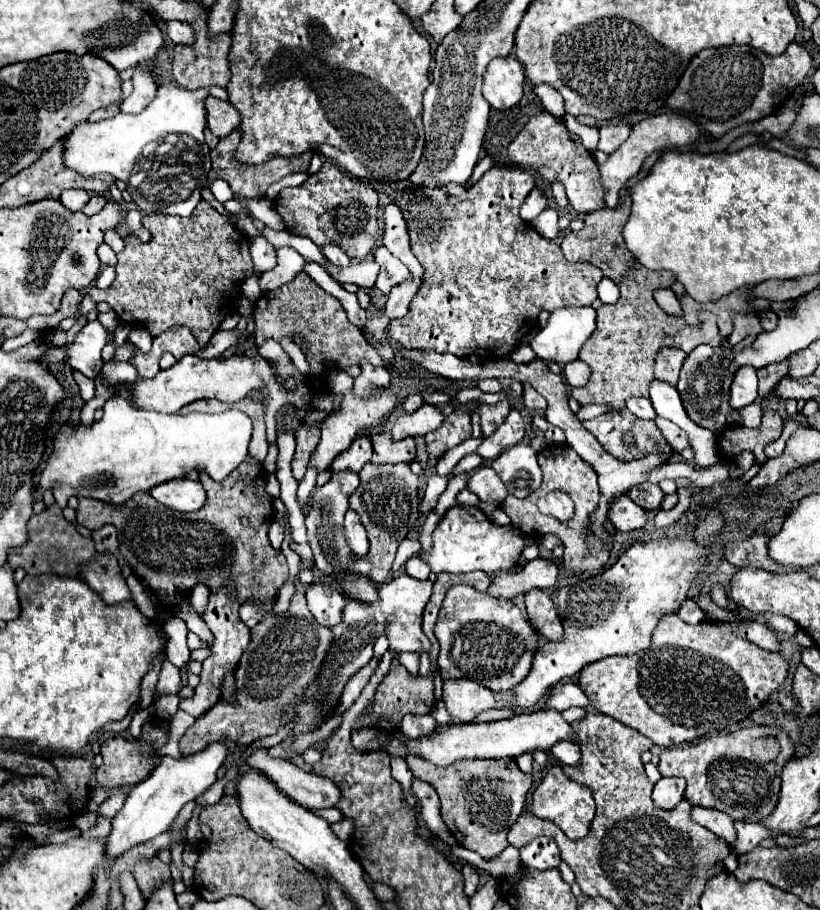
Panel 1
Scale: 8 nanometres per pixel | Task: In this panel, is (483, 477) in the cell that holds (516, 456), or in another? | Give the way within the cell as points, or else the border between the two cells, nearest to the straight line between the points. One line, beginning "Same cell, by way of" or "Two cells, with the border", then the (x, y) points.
Two cells, with the border (489, 464), (490, 468), (493, 469), (493, 471), (501, 478), (501, 481), (503, 481), (503, 483), (505, 484), (508, 494)

